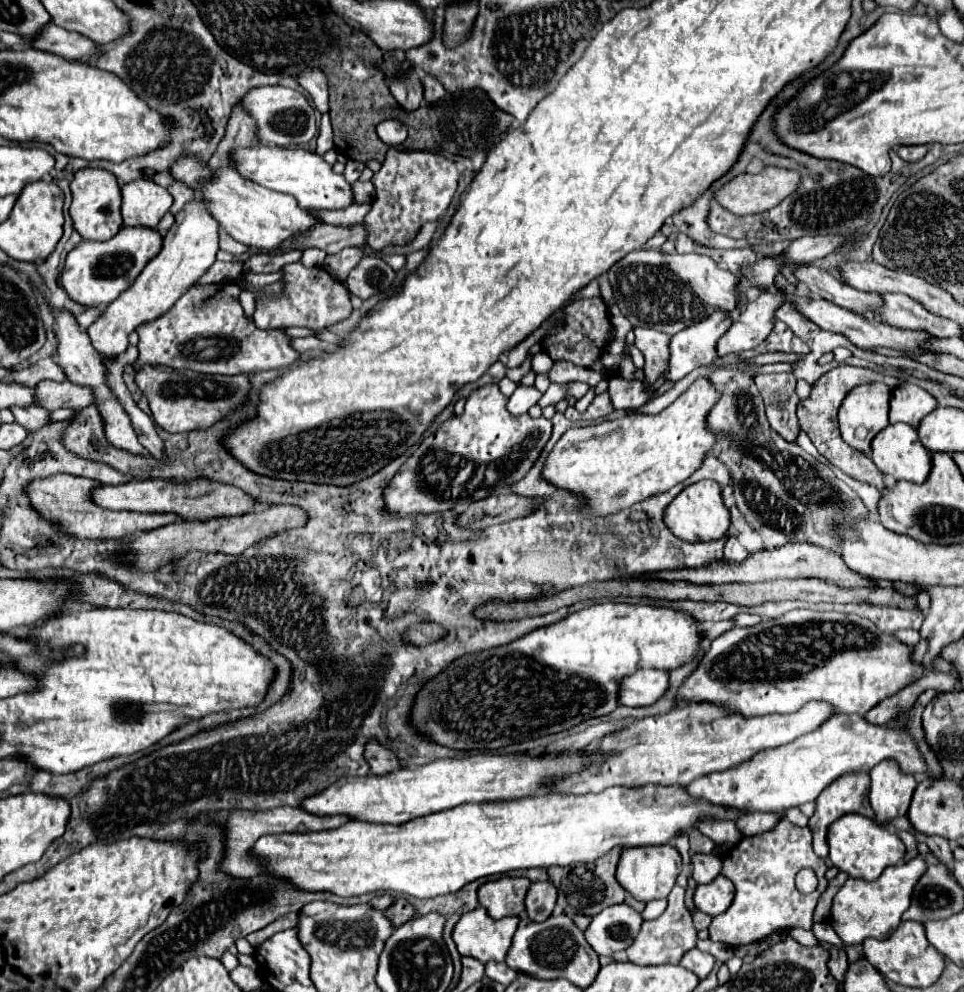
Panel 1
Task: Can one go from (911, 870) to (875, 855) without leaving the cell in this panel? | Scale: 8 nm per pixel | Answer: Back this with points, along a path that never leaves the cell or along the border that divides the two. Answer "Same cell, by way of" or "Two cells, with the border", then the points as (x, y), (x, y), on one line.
Two cells, with the border (849, 877), (866, 879), (866, 881), (875, 881), (888, 867), (900, 864), (904, 861)

